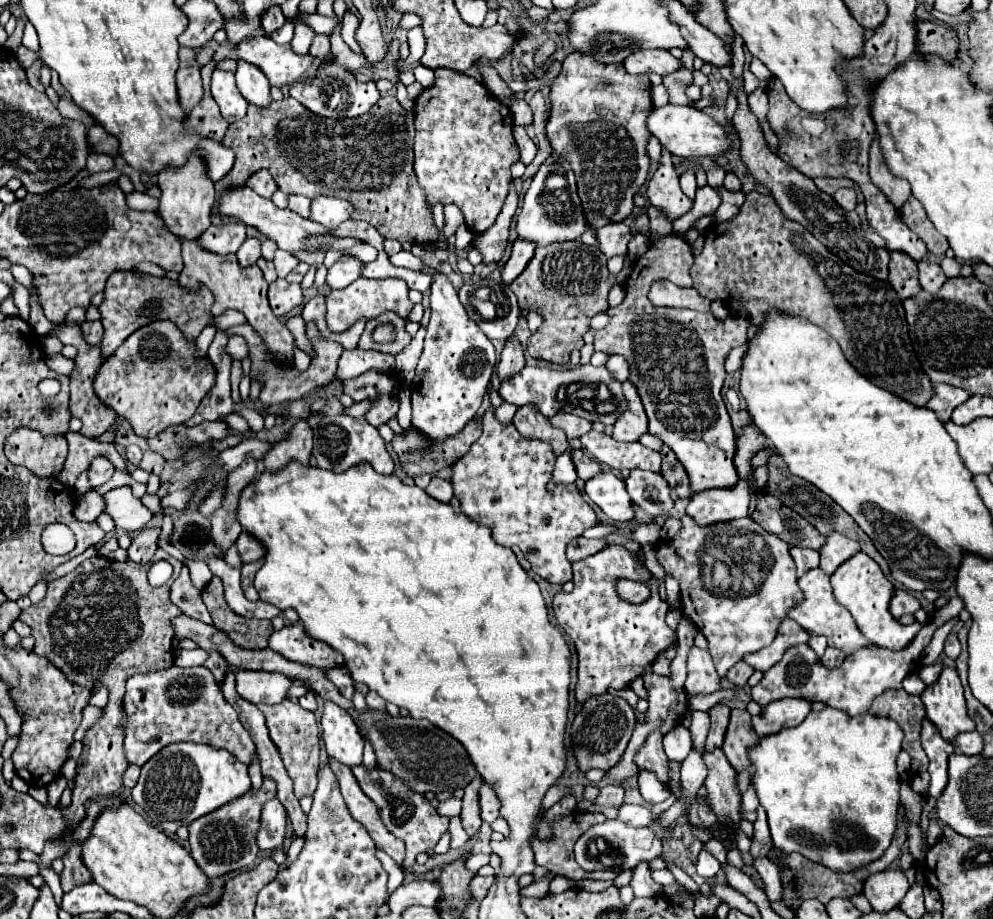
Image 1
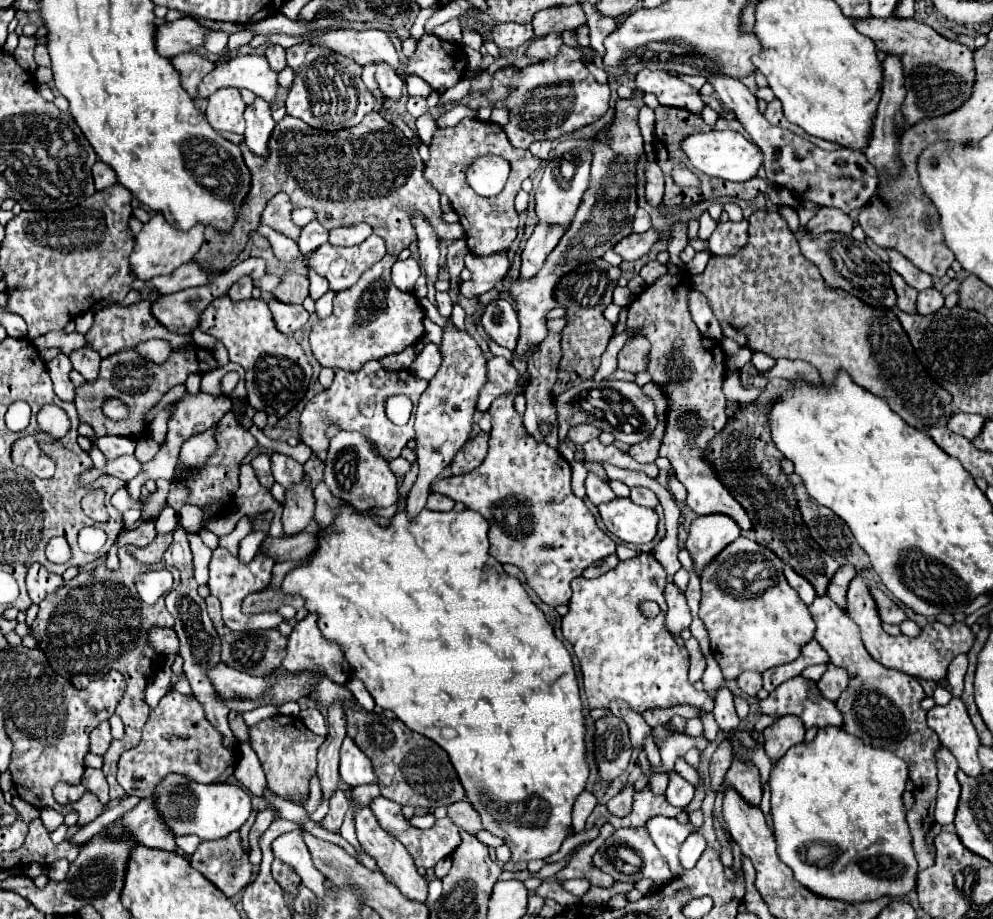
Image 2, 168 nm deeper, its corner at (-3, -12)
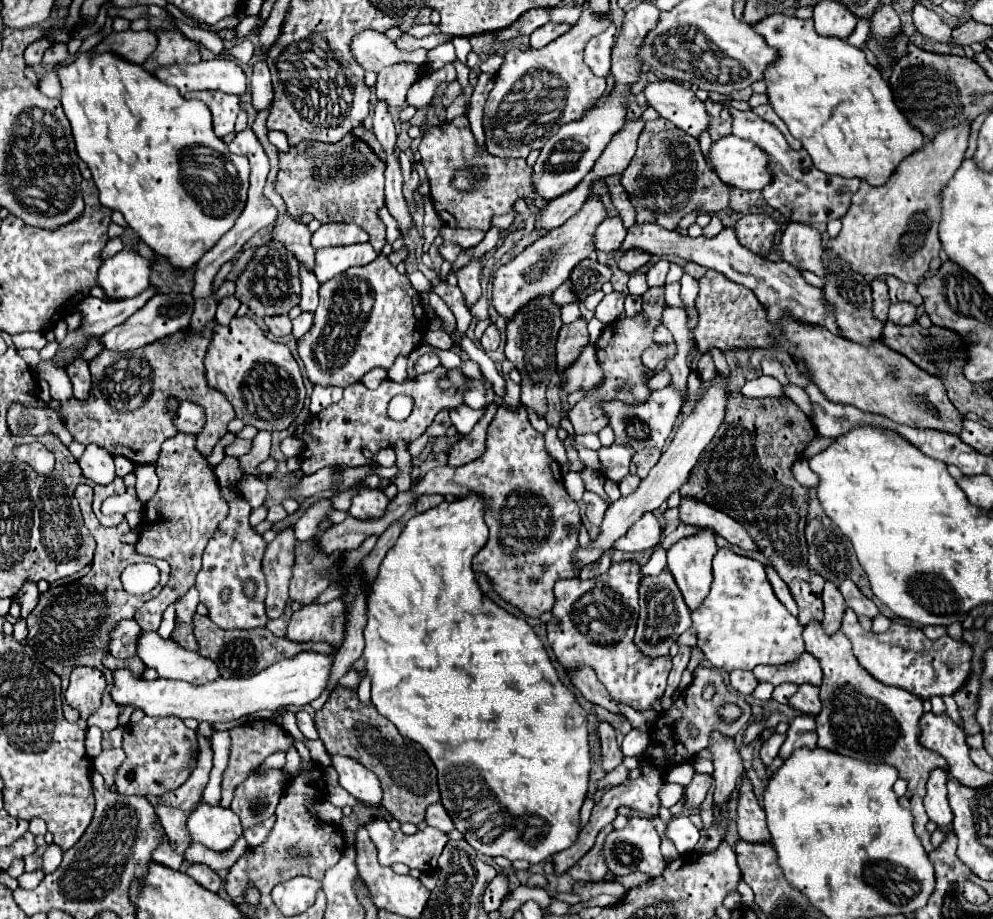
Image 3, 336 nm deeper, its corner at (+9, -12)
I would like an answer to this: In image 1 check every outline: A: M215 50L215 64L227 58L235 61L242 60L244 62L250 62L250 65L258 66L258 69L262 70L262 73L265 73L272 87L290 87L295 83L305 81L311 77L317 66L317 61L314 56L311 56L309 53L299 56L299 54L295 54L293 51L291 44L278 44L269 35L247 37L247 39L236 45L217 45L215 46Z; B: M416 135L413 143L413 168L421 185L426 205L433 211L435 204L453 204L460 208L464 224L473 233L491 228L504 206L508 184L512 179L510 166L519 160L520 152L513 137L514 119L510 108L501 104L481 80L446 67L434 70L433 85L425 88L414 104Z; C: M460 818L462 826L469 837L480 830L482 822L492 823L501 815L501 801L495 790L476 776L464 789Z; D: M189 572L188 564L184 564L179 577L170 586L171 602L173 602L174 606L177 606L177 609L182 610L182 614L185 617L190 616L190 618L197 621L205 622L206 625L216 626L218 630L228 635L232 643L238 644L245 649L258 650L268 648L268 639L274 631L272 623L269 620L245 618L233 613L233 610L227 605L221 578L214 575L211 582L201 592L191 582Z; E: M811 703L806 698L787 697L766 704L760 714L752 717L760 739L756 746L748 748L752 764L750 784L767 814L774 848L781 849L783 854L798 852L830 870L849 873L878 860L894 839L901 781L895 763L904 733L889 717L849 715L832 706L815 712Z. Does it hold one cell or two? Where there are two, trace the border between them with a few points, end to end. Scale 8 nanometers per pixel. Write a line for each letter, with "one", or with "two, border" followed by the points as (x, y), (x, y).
A: one
B: one
C: two, border (484, 783), (478, 789), (480, 817), (484, 821)
D: two, border (202, 592), (202, 602), (213, 624)
E: two, border (811, 710), (797, 725), (782, 728), (760, 739)

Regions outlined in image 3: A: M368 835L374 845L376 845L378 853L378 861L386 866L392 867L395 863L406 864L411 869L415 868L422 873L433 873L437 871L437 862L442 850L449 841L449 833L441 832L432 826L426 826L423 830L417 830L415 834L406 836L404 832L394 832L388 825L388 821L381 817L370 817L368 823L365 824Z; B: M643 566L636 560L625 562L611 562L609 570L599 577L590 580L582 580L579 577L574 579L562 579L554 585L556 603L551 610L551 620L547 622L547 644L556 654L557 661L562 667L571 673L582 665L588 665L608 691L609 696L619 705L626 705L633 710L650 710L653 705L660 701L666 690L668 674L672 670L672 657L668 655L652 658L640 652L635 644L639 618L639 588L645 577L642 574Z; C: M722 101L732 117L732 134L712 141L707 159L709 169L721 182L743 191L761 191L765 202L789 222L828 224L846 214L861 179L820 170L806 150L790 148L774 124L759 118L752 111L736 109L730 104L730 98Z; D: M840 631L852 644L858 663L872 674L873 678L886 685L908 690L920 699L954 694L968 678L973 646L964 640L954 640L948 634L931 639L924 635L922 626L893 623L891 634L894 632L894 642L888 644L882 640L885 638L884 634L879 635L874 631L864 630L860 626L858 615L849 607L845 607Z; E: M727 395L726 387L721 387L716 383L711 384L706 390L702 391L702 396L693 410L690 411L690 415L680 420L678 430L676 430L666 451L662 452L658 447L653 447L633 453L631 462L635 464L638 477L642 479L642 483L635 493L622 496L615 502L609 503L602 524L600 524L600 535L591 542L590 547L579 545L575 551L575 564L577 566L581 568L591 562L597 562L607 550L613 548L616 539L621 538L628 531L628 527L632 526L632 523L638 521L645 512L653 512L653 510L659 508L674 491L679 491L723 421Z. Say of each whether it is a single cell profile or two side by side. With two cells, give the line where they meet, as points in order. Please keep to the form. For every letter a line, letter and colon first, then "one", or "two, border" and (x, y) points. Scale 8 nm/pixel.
A: one
B: one
C: two, border (731, 134), (753, 141), (766, 154), (766, 168), (770, 179), (761, 190)
D: one
E: two, border (661, 451), (658, 460), (643, 479)

